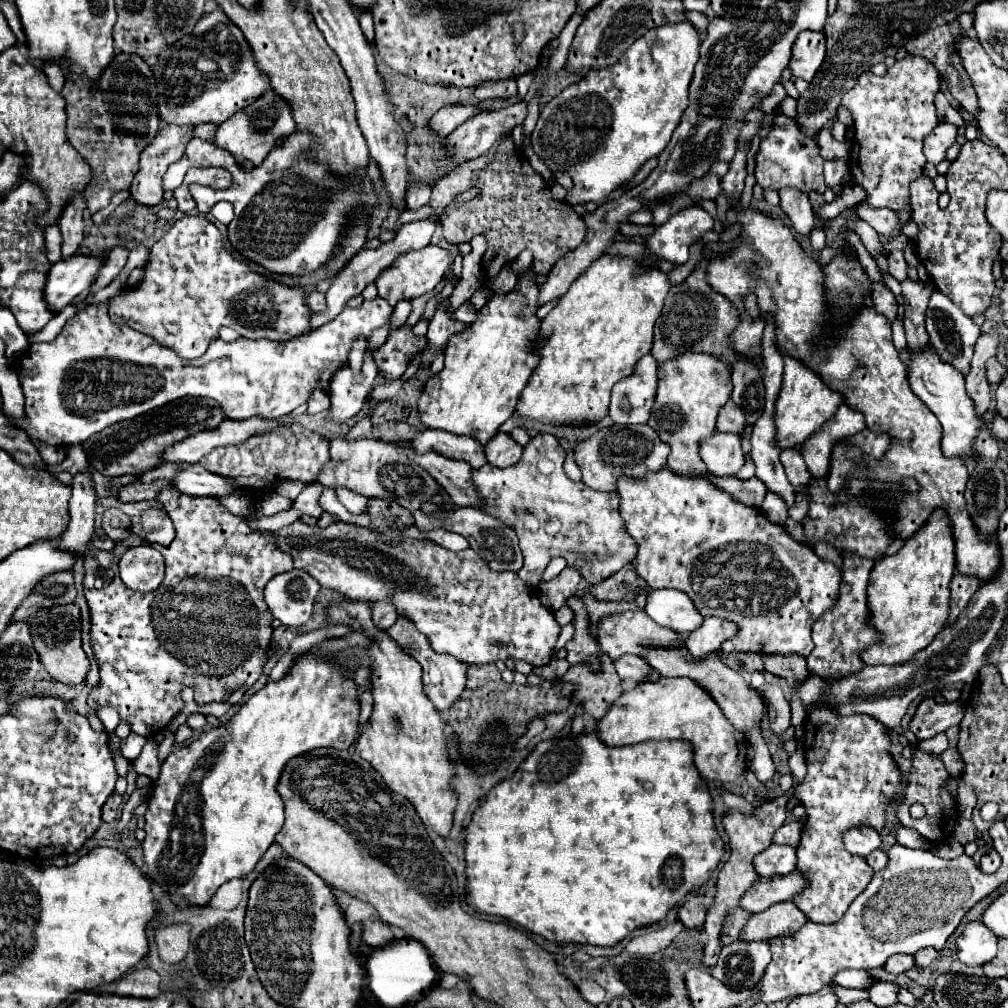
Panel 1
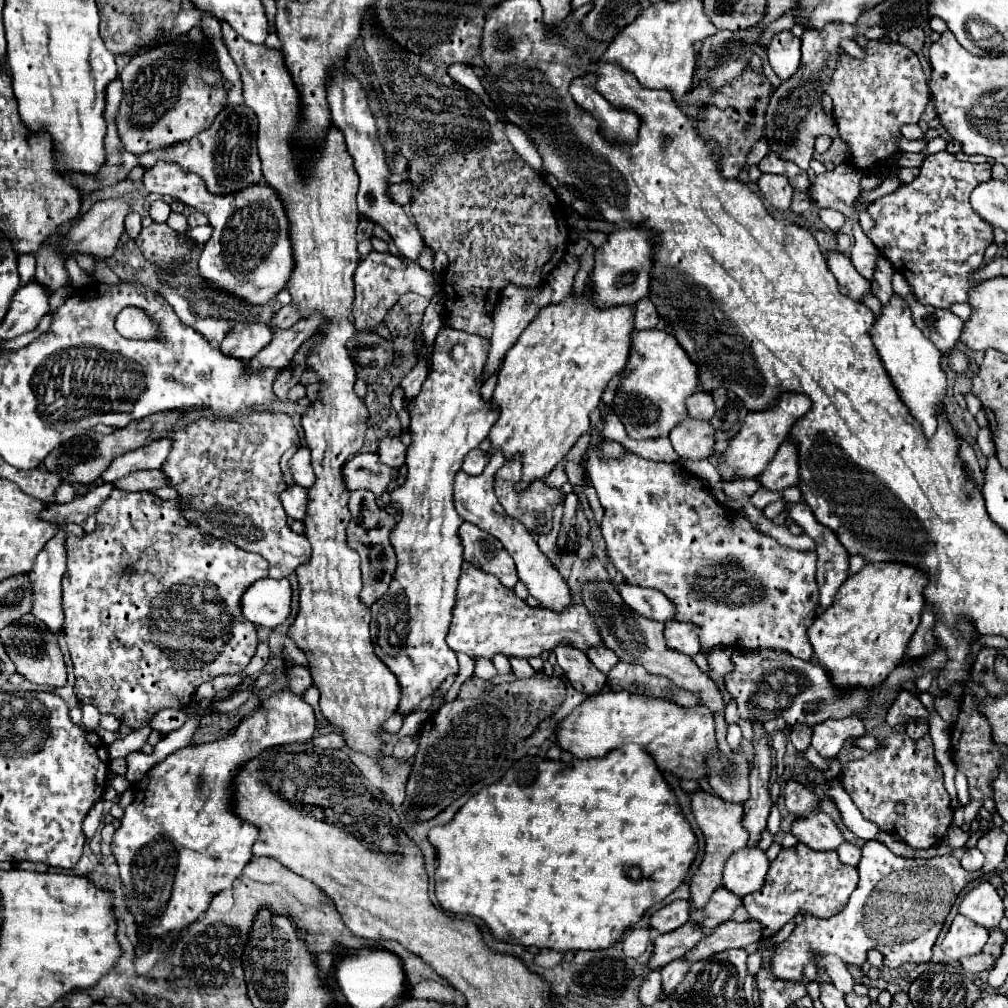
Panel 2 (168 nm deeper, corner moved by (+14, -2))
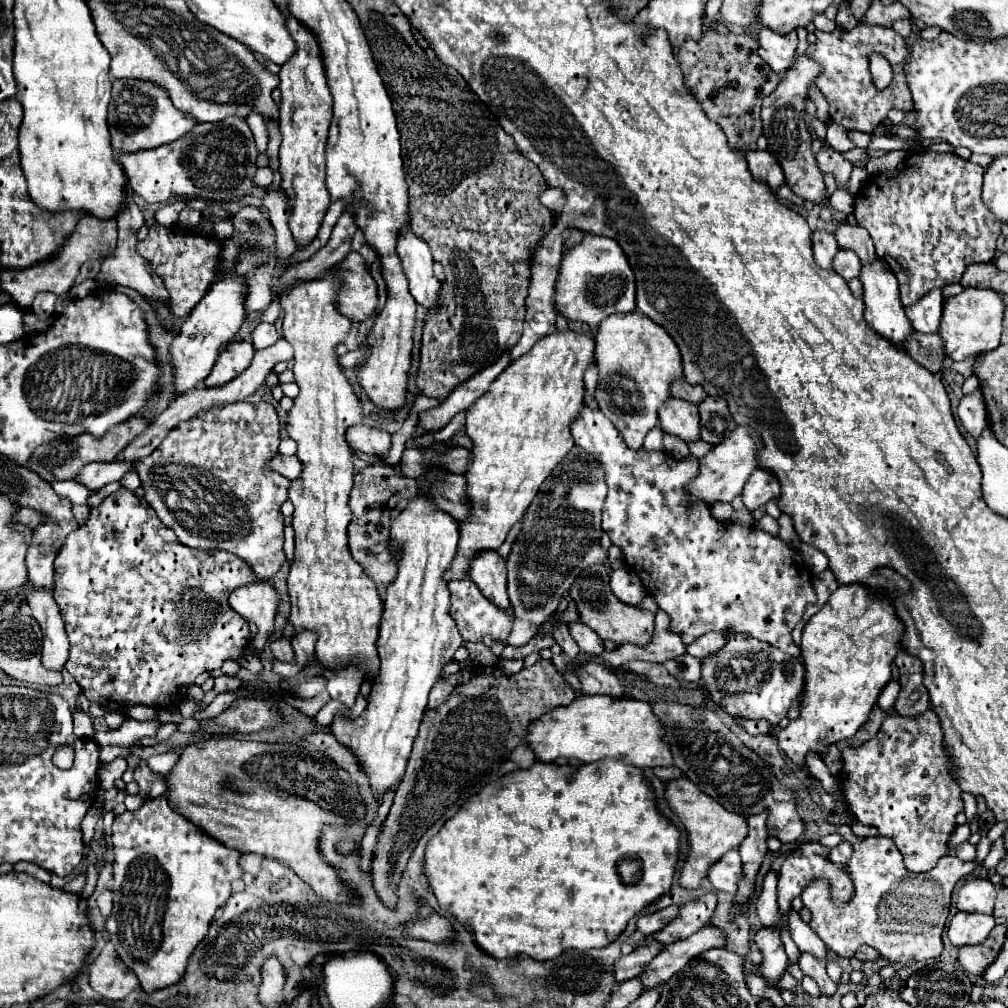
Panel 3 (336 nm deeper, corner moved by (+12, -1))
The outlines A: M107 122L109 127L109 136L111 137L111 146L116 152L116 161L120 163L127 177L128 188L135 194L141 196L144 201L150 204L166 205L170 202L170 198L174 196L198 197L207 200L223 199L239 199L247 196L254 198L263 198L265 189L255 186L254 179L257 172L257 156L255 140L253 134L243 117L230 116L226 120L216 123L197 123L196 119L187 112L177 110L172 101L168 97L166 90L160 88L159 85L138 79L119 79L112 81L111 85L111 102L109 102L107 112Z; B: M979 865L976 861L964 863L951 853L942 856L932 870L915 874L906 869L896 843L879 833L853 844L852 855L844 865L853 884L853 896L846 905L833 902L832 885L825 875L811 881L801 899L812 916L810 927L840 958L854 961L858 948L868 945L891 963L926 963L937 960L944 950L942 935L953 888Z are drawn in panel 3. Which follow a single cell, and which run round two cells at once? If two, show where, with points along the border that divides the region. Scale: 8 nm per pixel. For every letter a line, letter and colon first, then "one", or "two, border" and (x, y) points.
A: two, border (197, 123), (186, 134), (168, 143), (149, 149), (116, 152)
B: one

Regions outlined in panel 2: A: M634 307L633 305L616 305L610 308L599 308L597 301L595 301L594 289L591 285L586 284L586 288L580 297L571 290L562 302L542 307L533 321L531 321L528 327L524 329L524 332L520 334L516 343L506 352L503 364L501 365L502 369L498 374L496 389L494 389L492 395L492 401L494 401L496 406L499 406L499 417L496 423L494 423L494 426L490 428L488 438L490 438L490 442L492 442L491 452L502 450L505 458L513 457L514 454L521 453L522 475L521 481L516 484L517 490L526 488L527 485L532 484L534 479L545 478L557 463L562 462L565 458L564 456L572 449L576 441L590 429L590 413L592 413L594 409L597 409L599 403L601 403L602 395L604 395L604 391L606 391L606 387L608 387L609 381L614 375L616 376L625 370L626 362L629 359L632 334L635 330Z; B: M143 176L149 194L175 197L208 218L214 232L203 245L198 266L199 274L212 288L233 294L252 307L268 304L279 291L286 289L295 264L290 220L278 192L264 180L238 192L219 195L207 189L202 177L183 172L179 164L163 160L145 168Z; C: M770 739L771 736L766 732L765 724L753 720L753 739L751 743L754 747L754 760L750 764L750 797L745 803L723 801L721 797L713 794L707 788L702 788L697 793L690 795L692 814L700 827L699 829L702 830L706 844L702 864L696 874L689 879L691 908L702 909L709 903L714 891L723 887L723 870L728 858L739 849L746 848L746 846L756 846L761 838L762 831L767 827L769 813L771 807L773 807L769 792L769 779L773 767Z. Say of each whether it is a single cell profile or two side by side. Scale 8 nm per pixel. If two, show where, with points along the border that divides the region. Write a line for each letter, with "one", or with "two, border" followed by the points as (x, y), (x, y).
A: one
B: one
C: two, border (743, 804), (742, 824), (749, 835), (747, 845)

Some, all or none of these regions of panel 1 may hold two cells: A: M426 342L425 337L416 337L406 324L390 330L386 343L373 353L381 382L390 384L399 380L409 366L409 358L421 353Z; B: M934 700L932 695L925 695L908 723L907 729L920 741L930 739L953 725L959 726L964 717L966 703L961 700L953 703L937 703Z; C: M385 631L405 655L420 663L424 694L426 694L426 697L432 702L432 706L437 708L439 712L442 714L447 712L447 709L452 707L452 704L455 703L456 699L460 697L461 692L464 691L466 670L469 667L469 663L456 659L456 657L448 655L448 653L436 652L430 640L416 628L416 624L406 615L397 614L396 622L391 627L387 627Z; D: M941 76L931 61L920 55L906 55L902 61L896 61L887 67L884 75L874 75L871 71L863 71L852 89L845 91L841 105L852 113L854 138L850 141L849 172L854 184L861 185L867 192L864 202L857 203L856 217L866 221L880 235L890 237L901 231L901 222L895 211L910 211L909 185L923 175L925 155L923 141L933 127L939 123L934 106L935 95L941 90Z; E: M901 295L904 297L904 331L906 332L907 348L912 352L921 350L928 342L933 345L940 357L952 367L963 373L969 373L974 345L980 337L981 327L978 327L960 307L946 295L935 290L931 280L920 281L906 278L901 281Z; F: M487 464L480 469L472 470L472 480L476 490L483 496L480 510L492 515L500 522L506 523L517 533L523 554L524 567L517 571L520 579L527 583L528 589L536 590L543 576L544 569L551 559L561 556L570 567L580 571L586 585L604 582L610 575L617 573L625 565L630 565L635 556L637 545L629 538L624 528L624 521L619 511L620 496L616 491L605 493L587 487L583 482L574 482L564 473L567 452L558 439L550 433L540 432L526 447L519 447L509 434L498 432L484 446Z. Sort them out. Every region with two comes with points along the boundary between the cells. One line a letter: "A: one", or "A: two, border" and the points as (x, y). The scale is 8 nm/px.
A: one
B: one
C: one
D: two, border (864, 201), (873, 207), (887, 207), (894, 211)
E: two, border (934, 289), (924, 312), (924, 329), (927, 332), (929, 341)
F: two, border (523, 448), (520, 458), (509, 466), (499, 467), (487, 464)

